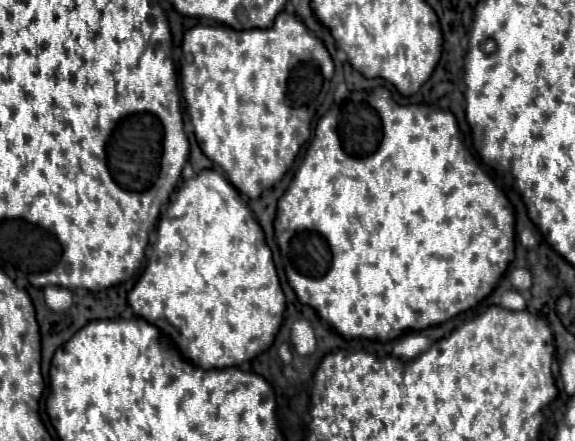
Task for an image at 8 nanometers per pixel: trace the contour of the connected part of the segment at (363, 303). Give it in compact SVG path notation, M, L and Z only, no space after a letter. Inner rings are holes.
M356 92L350 94L342 104L332 106L316 124L314 140L306 150L304 162L296 172L290 188L278 202L278 212L274 220L274 236L280 248L282 264L290 286L294 288L302 304L312 306L318 316L328 322L340 336L368 338L390 342L404 332L420 332L438 326L456 314L472 308L482 298L486 298L506 272L510 260L514 258L514 210L508 198L492 178L480 168L476 158L464 148L458 132L458 124L448 110L432 110L430 106L400 106L392 100L390 92Z

